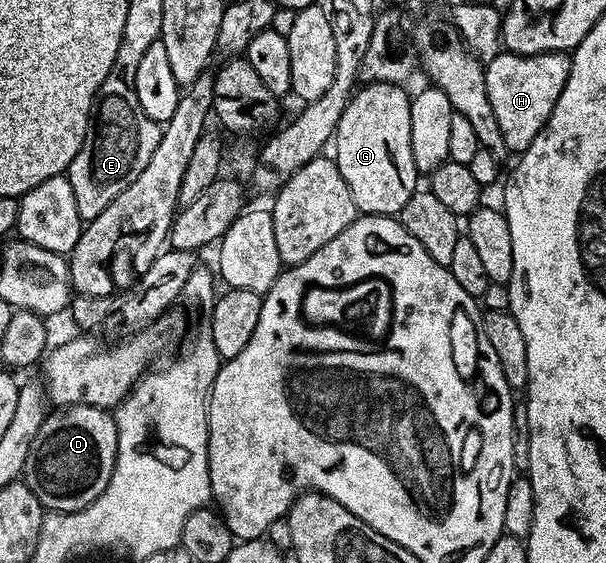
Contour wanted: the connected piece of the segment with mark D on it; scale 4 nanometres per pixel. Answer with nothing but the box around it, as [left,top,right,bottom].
[22,404,118,511]

